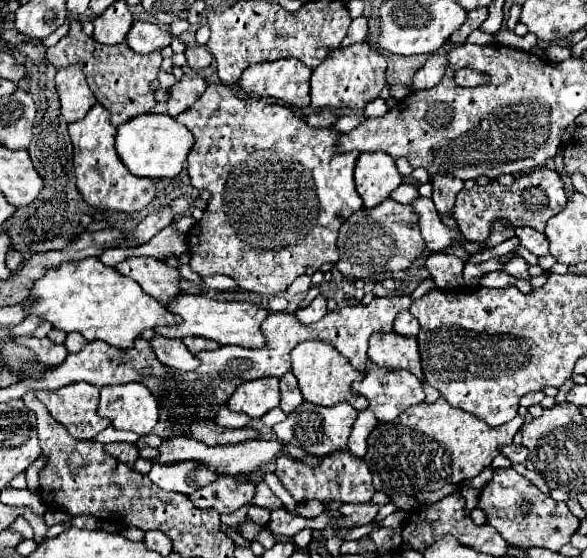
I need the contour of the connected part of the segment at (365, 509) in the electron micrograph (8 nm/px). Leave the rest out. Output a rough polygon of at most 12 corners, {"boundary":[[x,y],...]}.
{"boundary":[[375,493],[367,503],[345,503],[339,507],[345,517],[337,527],[361,527],[375,519],[389,501]]}

